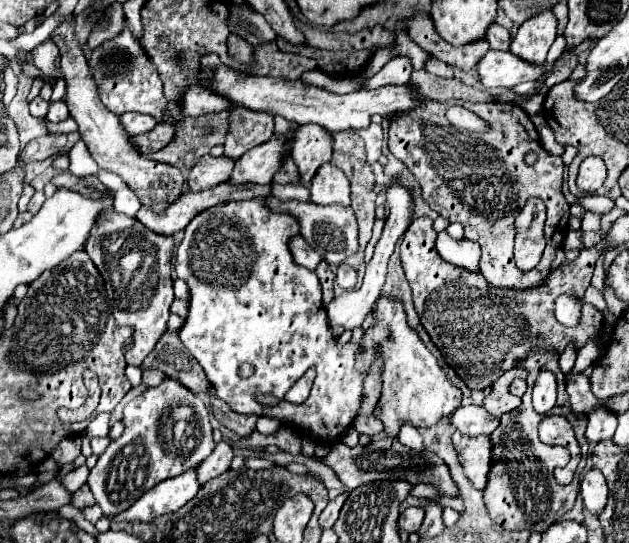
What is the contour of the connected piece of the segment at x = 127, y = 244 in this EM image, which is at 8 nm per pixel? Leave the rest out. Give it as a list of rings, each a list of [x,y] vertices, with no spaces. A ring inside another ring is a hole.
[[[105,214],[97,224],[97,232],[89,236],[85,246],[87,254],[91,256],[93,264],[99,268],[105,290],[111,294],[113,316],[119,326],[133,326],[133,344],[125,350],[125,360],[131,366],[141,366],[143,358],[155,348],[159,338],[167,332],[167,320],[171,316],[171,302],[173,302],[173,280],[171,280],[171,256],[173,256],[173,238],[161,236],[145,228],[137,218],[125,214]],[[141,250],[143,256],[143,274],[125,274],[121,268],[121,260],[133,252]]]

